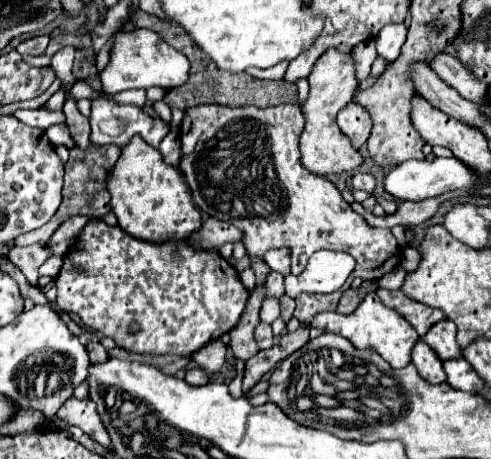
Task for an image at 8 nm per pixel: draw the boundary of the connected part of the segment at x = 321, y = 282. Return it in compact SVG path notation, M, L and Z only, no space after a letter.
M317 251L315 255L309 257L305 271L295 277L309 285L309 291L303 293L333 293L347 281L353 267L355 261L347 253Z

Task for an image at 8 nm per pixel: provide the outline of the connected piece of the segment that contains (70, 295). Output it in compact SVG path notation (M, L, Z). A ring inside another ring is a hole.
M95 219L85 225L81 237L65 255L55 287L59 309L77 313L85 327L115 339L133 353L153 355L193 355L197 349L237 325L249 297L239 273L231 263L221 259L219 253L199 251L185 241L169 241L163 245L139 241L123 233L123 229L109 227ZM133 323L139 323L141 327L137 333L129 333Z

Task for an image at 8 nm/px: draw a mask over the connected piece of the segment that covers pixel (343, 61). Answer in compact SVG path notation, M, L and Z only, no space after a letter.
M329 49L325 55L319 57L315 63L311 75L309 75L309 97L305 101L305 131L301 135L301 161L303 165L317 175L329 175L329 173L343 173L353 171L363 163L363 155L353 149L351 141L341 133L337 127L337 113L353 101L353 93L359 87L359 81L355 77L355 61L350 53L341 53L337 49Z

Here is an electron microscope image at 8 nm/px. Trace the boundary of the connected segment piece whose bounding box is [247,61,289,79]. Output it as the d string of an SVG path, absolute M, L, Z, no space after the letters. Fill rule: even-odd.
M281 61L281 63L273 65L273 67L269 67L269 69L251 67L251 69L247 69L247 73L249 73L251 77L257 77L257 79L283 79L287 65L289 65L289 63L283 63L283 61Z

